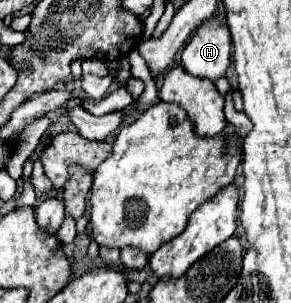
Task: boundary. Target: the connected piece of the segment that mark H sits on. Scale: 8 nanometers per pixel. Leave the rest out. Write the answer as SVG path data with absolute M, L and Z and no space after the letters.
M215 17L207 19L199 31L189 39L181 53L181 67L201 79L217 81L225 77L225 71L231 63L231 35L225 25Z

